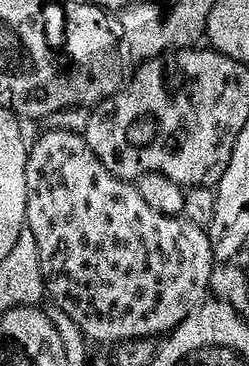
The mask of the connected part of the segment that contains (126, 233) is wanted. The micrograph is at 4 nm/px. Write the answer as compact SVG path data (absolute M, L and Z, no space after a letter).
M50 130L43 132L34 144L32 141L29 148L29 157L27 158L27 214L25 218L27 231L35 234L41 273L45 279L45 291L48 299L50 301L53 299L52 303L61 308L62 312L67 314L73 322L77 323L82 334L90 341L98 340L101 344L118 346L127 340L147 339L149 337L161 338L166 334L172 334L210 295L209 283L215 261L208 231L202 225L193 224L187 219L164 216L151 210L151 206L147 206L147 202L143 202L136 186L128 180L121 180L117 176L112 176L101 165L99 158L91 150L84 135Z

